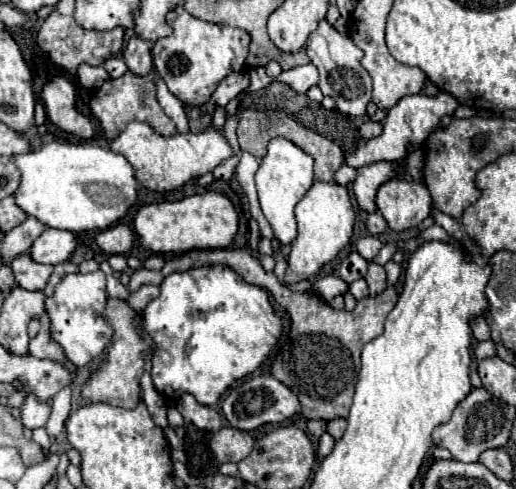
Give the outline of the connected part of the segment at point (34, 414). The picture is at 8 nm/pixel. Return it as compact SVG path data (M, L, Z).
M29 391L29 397L27 397L25 405L21 407L21 411L23 411L23 425L29 429L35 429L35 427L43 427L47 423L51 407L47 403L39 403L35 399L35 395Z

